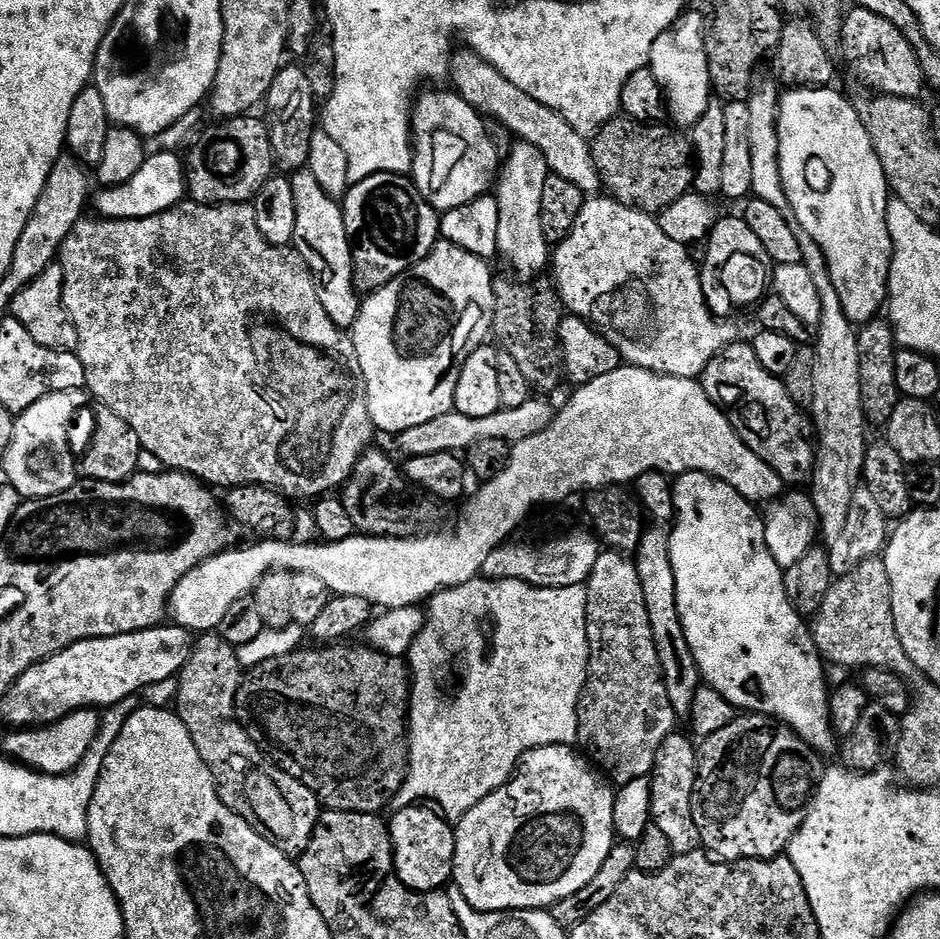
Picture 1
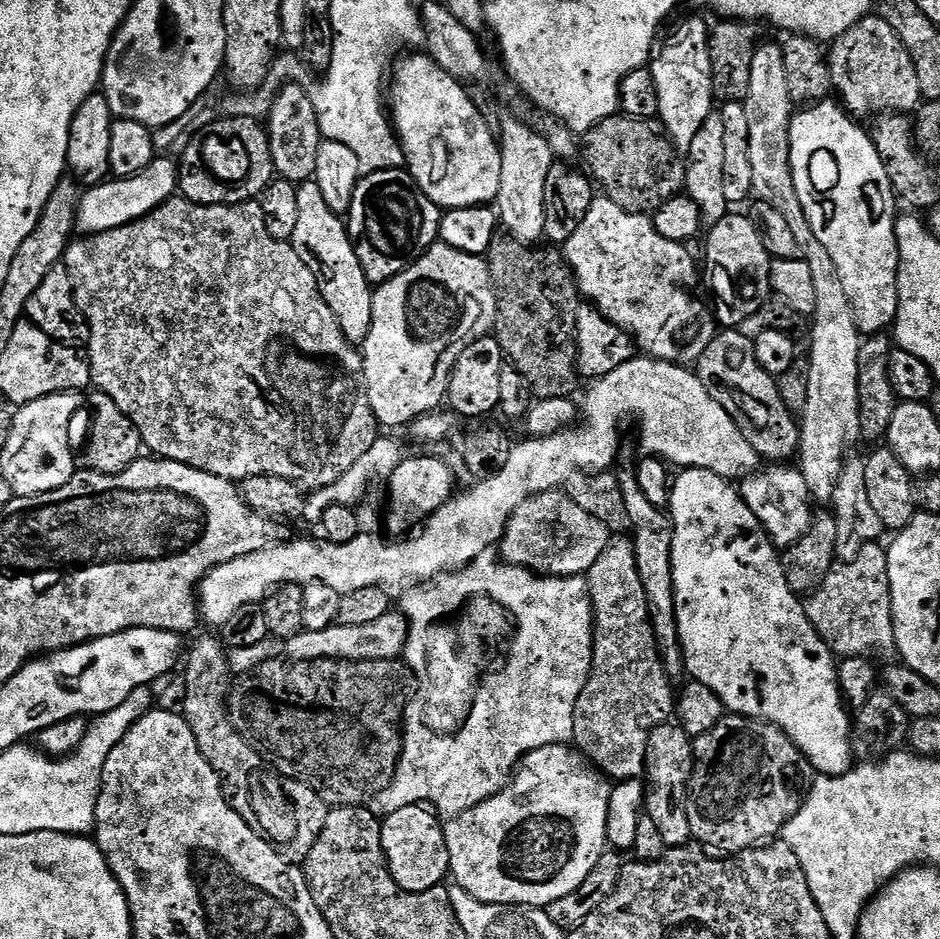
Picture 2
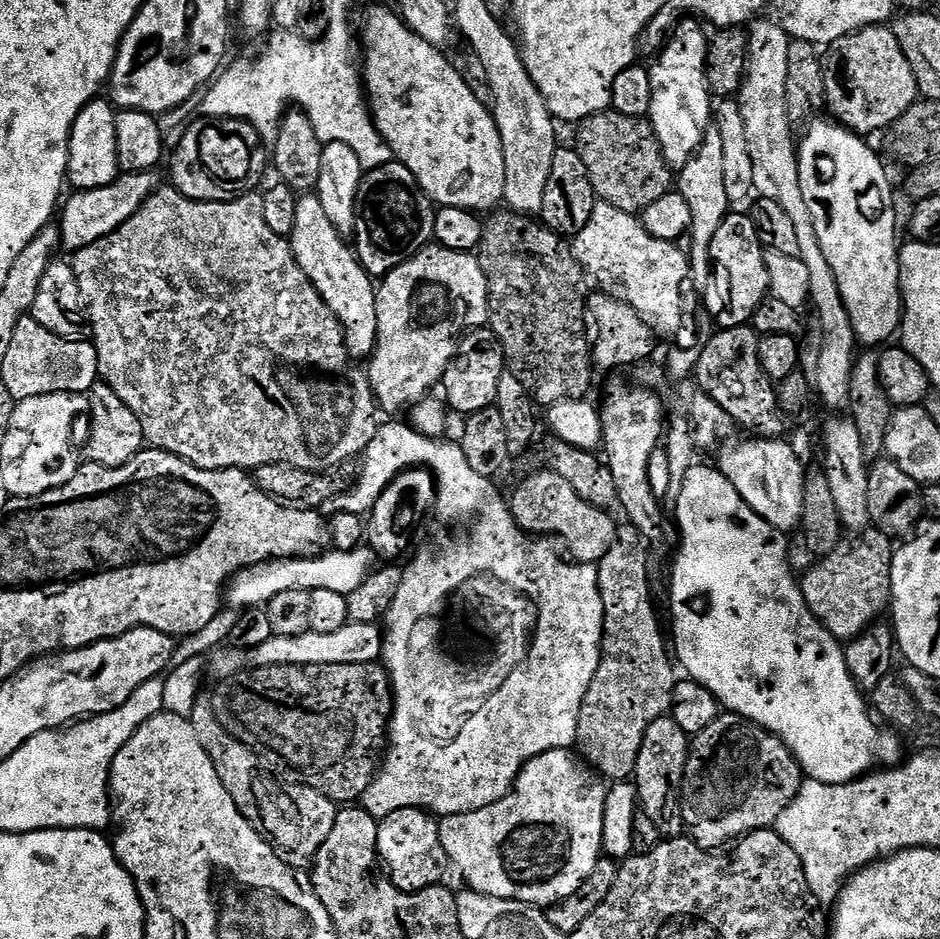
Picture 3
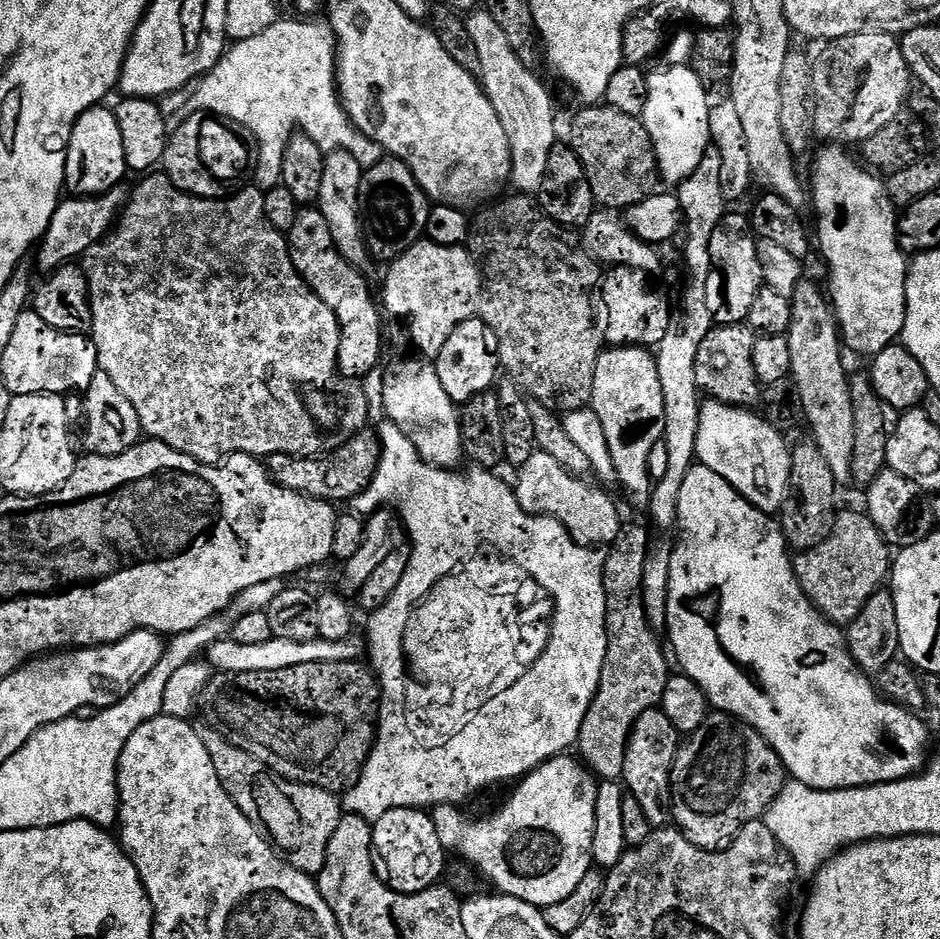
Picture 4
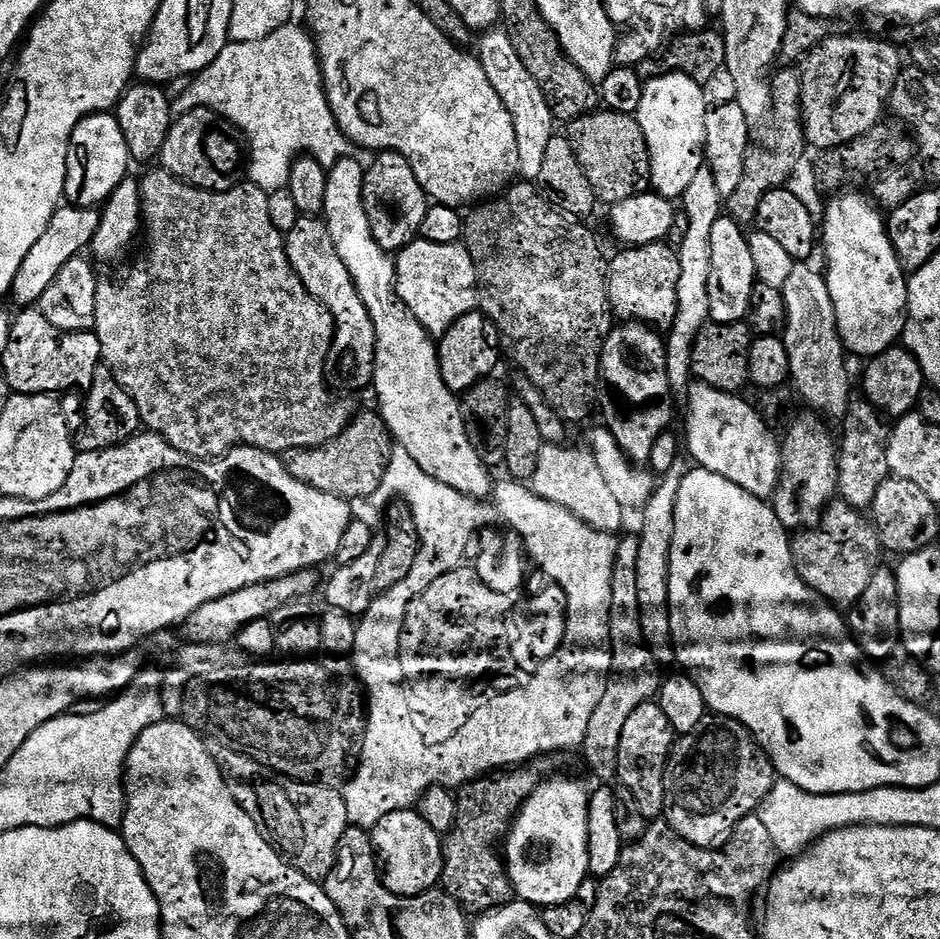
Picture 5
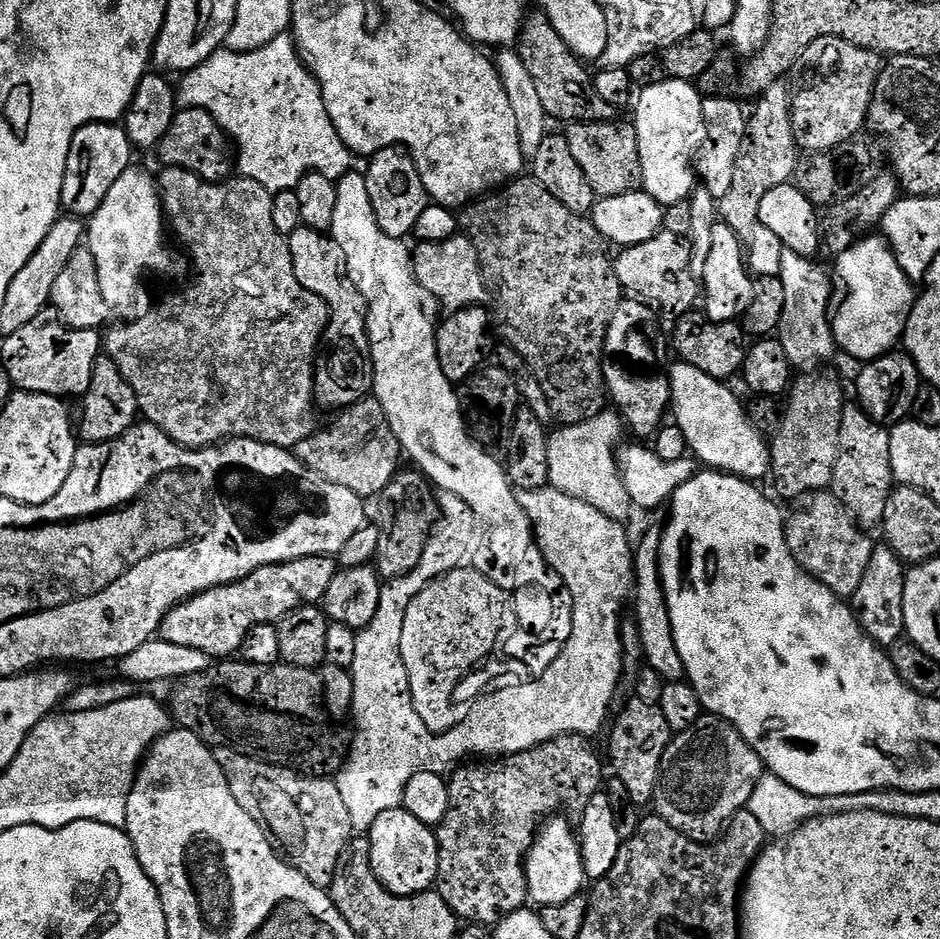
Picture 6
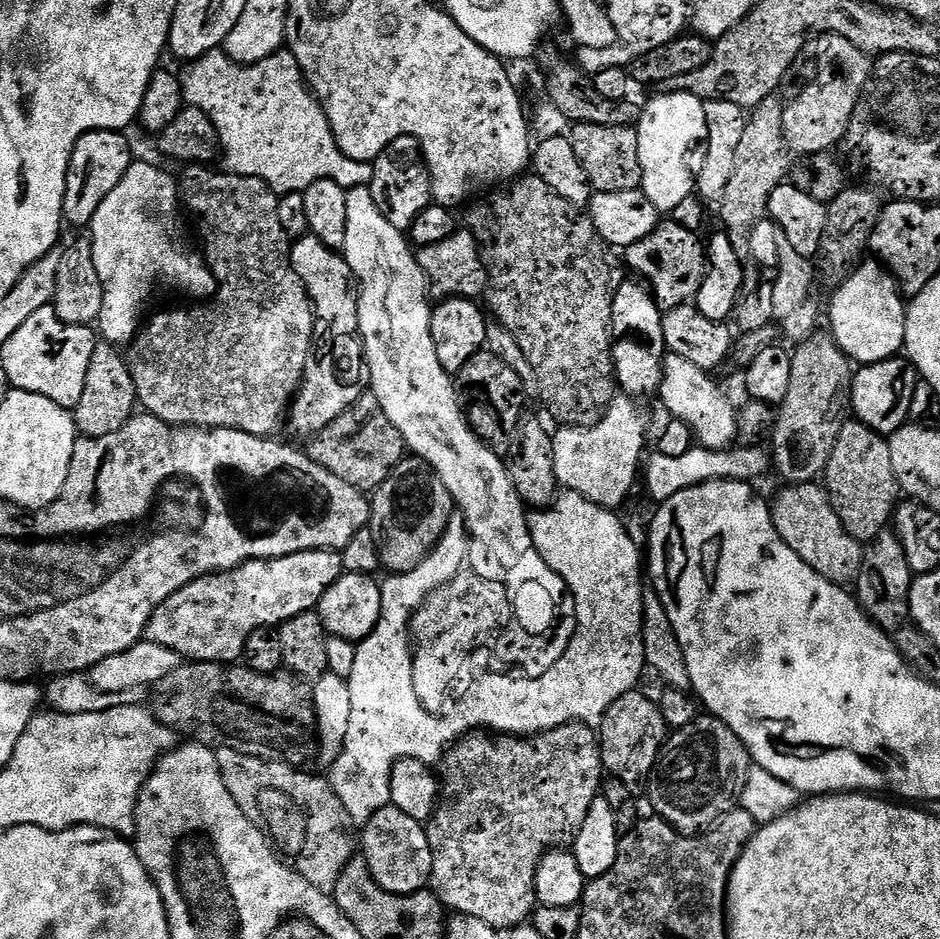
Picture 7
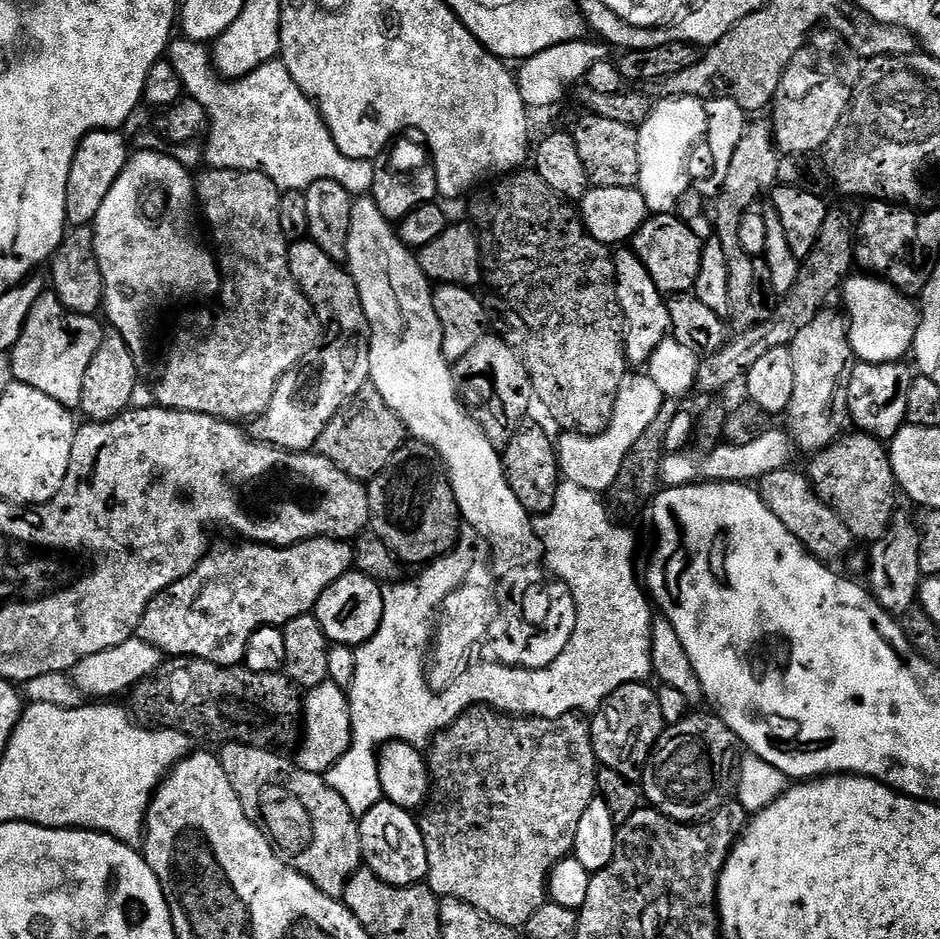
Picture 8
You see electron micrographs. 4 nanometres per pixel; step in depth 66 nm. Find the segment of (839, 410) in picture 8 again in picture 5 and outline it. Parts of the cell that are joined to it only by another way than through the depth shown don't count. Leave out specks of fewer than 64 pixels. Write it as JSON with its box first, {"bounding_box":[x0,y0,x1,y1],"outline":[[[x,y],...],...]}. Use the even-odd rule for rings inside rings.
{"bounding_box":[770,415,840,530],"outline":[[[797,415],[783,433],[780,445],[780,481],[776,495],[770,501],[782,526],[789,530],[816,527],[824,516],[824,509],[837,499],[840,487],[837,441],[834,436],[832,440],[832,432],[827,428],[829,425],[819,415],[807,415]]]}

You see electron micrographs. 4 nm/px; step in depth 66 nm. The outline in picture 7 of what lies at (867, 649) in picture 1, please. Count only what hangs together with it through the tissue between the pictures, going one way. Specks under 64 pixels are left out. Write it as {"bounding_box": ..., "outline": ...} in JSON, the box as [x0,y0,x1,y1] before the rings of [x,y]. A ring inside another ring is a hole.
{"bounding_box":[771,483,865,586],"outline":[[[819,483],[784,486],[771,510],[772,521],[786,546],[790,546],[808,566],[818,570],[818,574],[841,586],[851,585],[859,577],[865,545],[848,533],[836,505]]]}

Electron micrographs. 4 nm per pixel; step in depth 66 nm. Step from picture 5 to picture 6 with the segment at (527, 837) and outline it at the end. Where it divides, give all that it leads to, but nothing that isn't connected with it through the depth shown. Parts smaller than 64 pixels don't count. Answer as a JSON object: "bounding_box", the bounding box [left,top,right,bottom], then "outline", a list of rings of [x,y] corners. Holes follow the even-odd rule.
{"bounding_box":[524,814,586,906],"outline":[[[560,814],[553,815],[541,823],[532,847],[524,858],[524,873],[528,879],[528,894],[531,903],[536,906],[561,904],[570,898],[581,895],[583,884],[586,884],[580,842],[577,833],[563,820]]]}

